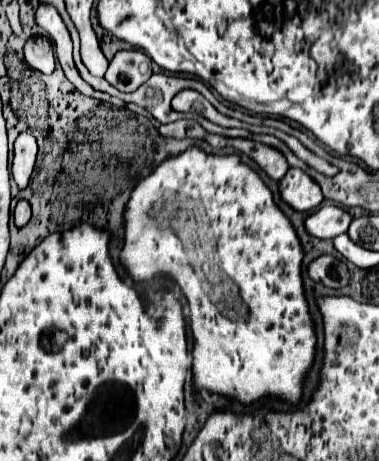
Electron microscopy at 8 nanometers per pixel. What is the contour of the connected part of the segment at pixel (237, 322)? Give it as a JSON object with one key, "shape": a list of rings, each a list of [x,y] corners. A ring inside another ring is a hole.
{"shape":[[[189,147],[175,157],[167,157],[161,165],[151,169],[151,173],[135,185],[135,189],[131,191],[131,197],[127,201],[123,217],[125,236],[119,257],[121,257],[125,271],[129,273],[129,277],[135,283],[147,283],[153,279],[169,279],[171,283],[175,283],[181,289],[181,293],[187,299],[187,305],[191,311],[191,333],[193,333],[193,389],[209,391],[209,393],[221,395],[225,399],[241,401],[243,405],[253,405],[261,399],[281,399],[285,403],[297,405],[303,397],[305,379],[307,379],[307,375],[313,367],[315,355],[317,355],[315,323],[311,317],[311,309],[309,309],[309,303],[305,297],[305,285],[303,285],[303,277],[301,277],[303,247],[295,233],[295,227],[291,225],[291,219],[287,219],[285,213],[281,213],[281,209],[275,205],[273,193],[263,183],[259,173],[255,169],[251,169],[249,165],[245,165],[239,155],[211,155],[199,147]]]}

